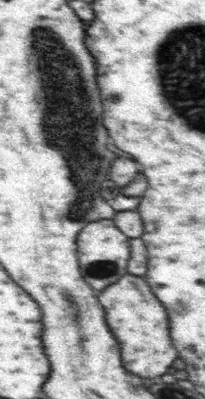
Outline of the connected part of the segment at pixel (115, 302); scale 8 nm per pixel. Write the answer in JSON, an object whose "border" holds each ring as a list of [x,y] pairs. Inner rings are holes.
{"border":[[[126,274],[115,284],[97,292],[97,297],[106,310],[106,322],[120,344],[124,368],[136,376],[150,380],[167,374],[172,362],[178,358],[178,352],[174,350],[170,340],[166,308],[152,294],[145,278]]]}

